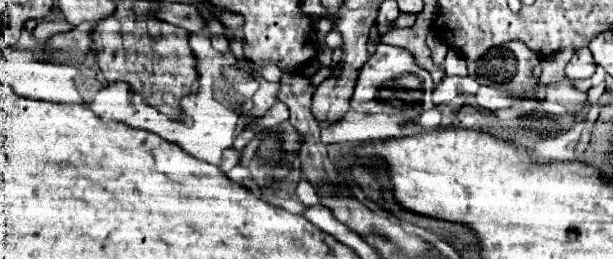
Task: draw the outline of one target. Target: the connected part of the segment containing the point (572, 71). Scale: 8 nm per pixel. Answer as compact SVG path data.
M586 47L578 49L570 59L570 63L566 65L566 77L570 79L588 79L594 75L594 71L596 71L596 63Z

